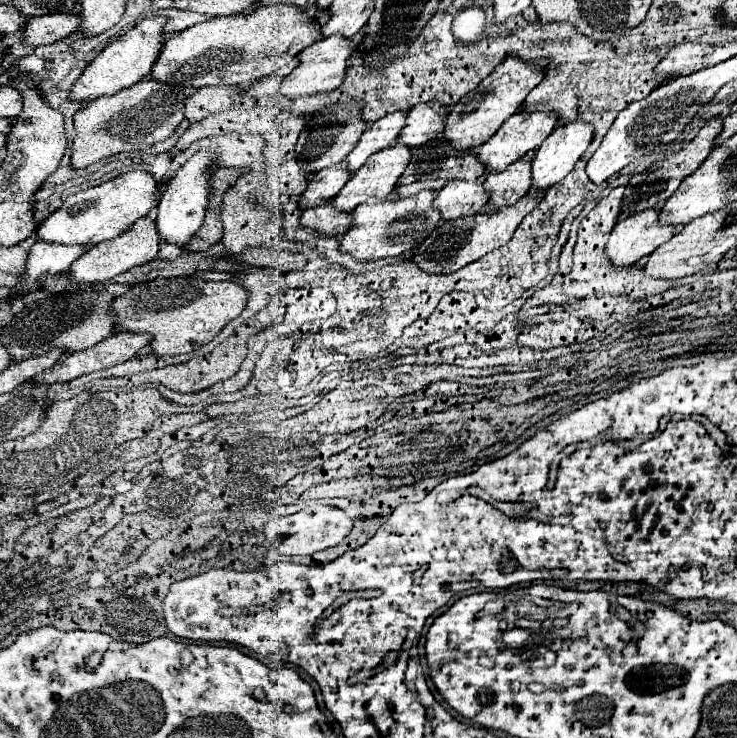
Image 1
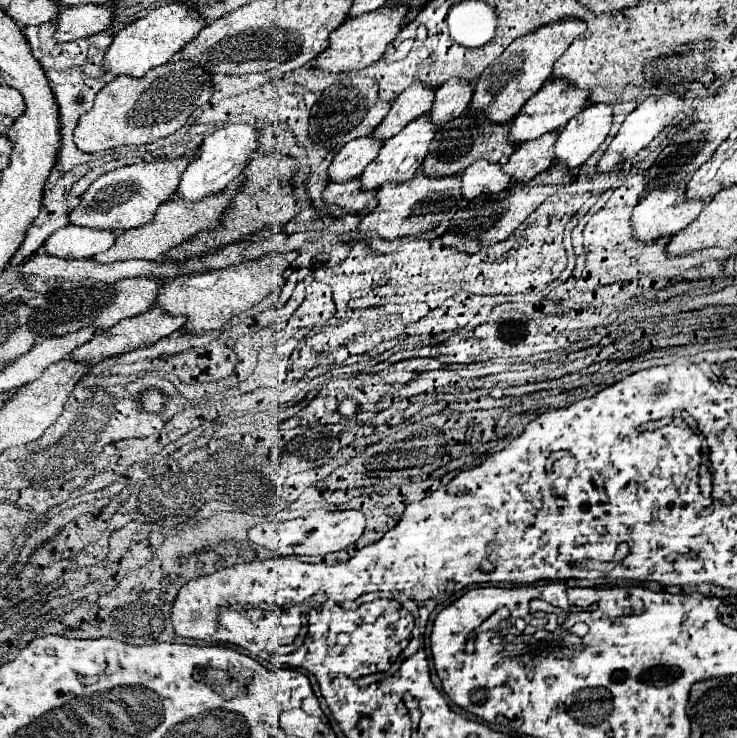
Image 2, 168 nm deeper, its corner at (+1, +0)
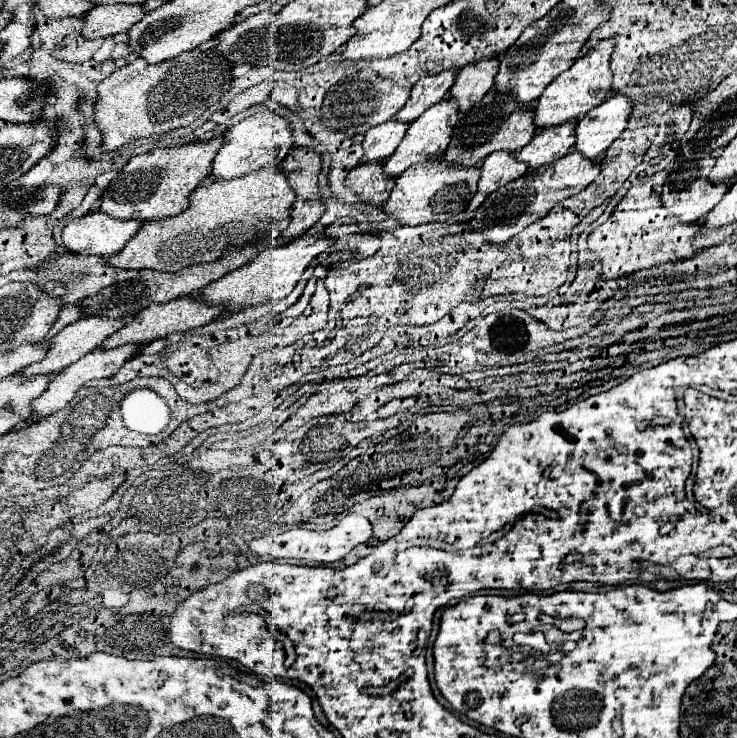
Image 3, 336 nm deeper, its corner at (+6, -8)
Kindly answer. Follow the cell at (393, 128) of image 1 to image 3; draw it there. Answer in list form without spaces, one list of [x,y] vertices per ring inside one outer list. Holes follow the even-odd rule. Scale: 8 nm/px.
[[[447,70],[447,72],[441,72],[441,74],[435,74],[435,76],[427,76],[427,78],[421,78],[413,88],[411,88],[411,96],[409,100],[405,102],[405,106],[397,112],[397,120],[401,124],[411,124],[415,118],[419,118],[427,108],[435,106],[437,102],[441,102],[451,84],[455,80],[455,72],[453,70]]]

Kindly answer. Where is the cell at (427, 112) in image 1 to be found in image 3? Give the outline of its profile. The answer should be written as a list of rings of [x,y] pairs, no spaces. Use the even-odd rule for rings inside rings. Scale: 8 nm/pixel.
[[[487,58],[475,66],[465,66],[457,72],[455,84],[449,90],[449,98],[457,102],[459,112],[471,110],[493,86],[493,78],[497,74],[499,62],[495,58]]]

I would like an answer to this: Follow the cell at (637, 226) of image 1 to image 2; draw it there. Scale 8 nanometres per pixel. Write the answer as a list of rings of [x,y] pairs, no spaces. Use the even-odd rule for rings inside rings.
[[[678,182],[676,186],[662,186],[662,188],[654,188],[646,198],[640,200],[640,204],[634,208],[632,214],[632,224],[634,224],[634,232],[640,240],[650,242],[656,240],[660,236],[666,234],[676,234],[680,230],[684,230],[690,222],[694,222],[698,218],[698,214],[704,208],[704,200],[692,200],[686,198],[686,184]]]

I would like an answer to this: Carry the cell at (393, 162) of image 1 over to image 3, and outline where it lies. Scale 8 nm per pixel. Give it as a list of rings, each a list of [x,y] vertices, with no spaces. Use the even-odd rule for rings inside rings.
[[[443,98],[437,106],[431,106],[429,110],[425,110],[415,122],[409,124],[407,134],[401,140],[399,148],[383,162],[383,174],[385,176],[399,176],[399,174],[403,174],[405,170],[409,170],[417,164],[425,164],[429,160],[435,162],[443,154],[443,150],[447,148],[447,144],[451,140],[453,126],[457,124],[457,120],[459,120],[457,106],[455,106],[453,100],[447,100],[447,98]]]

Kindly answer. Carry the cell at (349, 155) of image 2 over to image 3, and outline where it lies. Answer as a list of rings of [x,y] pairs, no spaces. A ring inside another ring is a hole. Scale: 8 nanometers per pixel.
[[[395,118],[371,128],[361,140],[361,148],[363,148],[361,164],[387,160],[397,150],[405,130],[407,130],[407,124],[401,124]]]

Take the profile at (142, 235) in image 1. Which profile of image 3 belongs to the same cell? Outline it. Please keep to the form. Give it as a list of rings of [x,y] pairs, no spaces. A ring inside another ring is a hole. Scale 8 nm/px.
[[[267,166],[243,178],[227,182],[211,182],[199,186],[189,196],[189,206],[163,222],[143,222],[139,232],[119,250],[107,258],[109,266],[125,270],[163,270],[177,272],[185,266],[217,260],[227,246],[243,246],[261,236],[279,236],[287,226],[287,210],[295,200],[285,174],[277,166]]]

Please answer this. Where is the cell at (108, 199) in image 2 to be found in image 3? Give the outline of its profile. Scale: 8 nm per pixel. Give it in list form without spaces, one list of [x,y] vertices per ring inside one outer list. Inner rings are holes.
[[[213,138],[209,142],[175,148],[155,148],[131,158],[117,180],[111,180],[105,188],[101,196],[101,212],[117,220],[163,220],[179,214],[187,206],[189,194],[207,178],[207,170],[211,170],[211,162],[221,144],[221,138]]]

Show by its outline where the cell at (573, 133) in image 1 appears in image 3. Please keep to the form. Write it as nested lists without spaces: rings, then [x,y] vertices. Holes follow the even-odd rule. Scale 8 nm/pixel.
[[[615,94],[607,98],[603,104],[595,106],[591,112],[585,114],[577,122],[575,128],[575,146],[573,150],[581,152],[583,158],[599,158],[613,140],[619,138],[619,134],[625,130],[627,116],[631,112],[631,104],[627,102],[627,96]]]

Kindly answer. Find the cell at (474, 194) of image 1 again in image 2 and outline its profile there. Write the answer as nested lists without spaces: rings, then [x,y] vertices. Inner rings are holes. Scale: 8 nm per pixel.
[[[476,160],[462,174],[462,196],[466,200],[474,200],[480,194],[488,194],[488,192],[496,194],[504,190],[510,182],[512,178],[502,174],[498,162]]]

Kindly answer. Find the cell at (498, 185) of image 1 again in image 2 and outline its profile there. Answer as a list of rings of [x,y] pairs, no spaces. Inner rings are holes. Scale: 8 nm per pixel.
[[[548,132],[542,138],[536,138],[536,142],[524,142],[524,146],[518,146],[508,162],[502,164],[502,170],[512,174],[516,182],[530,182],[536,174],[552,166],[556,134],[558,132]]]

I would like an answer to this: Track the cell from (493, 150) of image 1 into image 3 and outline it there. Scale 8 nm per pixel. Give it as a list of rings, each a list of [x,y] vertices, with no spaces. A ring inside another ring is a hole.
[[[601,42],[597,48],[587,50],[585,56],[577,58],[575,64],[567,72],[557,76],[545,88],[545,92],[533,104],[535,106],[535,110],[533,110],[533,124],[535,124],[535,128],[543,130],[547,126],[557,126],[561,122],[579,118],[579,116],[587,114],[591,108],[599,106],[609,96],[609,88],[611,88],[609,56],[611,56],[611,50],[613,50],[613,42]]]

